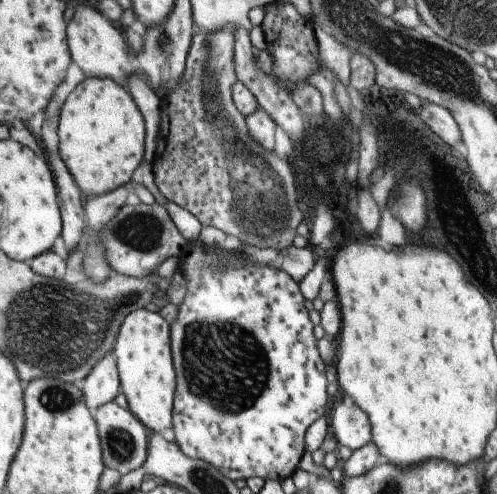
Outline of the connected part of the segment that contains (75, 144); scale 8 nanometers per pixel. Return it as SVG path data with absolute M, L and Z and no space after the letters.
M87 76L68 94L60 112L59 154L83 194L102 195L133 178L145 156L145 118L116 80Z

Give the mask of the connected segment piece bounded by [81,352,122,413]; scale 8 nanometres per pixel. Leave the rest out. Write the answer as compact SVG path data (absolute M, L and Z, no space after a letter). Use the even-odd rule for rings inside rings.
M114 352L95 365L94 371L81 382L81 386L86 405L93 413L100 406L116 400L122 388Z

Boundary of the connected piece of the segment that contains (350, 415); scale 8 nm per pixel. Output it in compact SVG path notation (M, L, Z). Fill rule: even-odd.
M347 396L331 409L329 426L341 454L352 452L371 440L368 416L355 403L351 404Z

